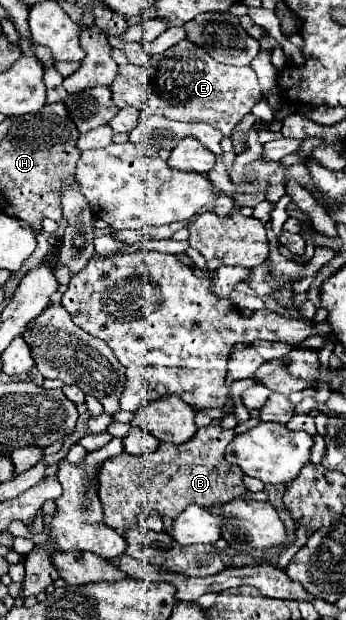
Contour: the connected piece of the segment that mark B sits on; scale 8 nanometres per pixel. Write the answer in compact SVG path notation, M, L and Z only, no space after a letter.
M215 418L209 426L199 428L195 438L179 446L161 442L159 448L147 456L135 456L135 454L123 452L123 456L105 460L97 472L97 478L99 478L97 494L103 506L103 524L117 530L119 534L127 534L127 530L139 524L139 516L145 512L177 518L189 504L201 504L207 508L215 508L243 494L245 492L243 472L235 464L229 464L225 458L225 446L235 438L235 430L223 428L221 422L223 422L221 418Z

